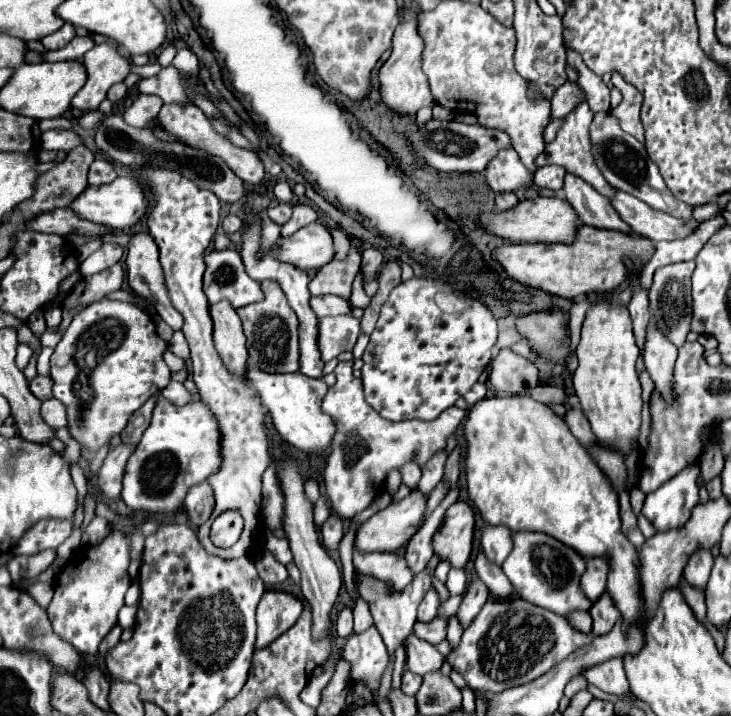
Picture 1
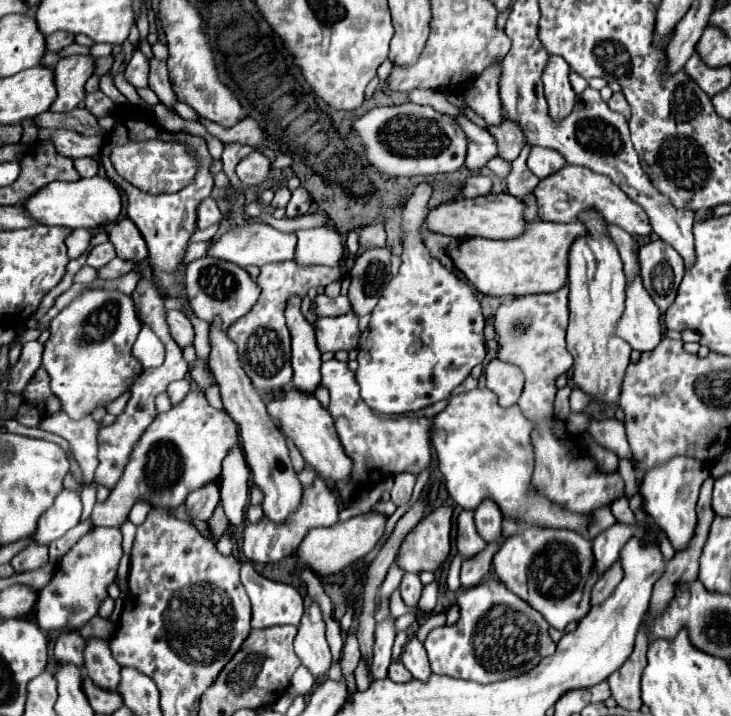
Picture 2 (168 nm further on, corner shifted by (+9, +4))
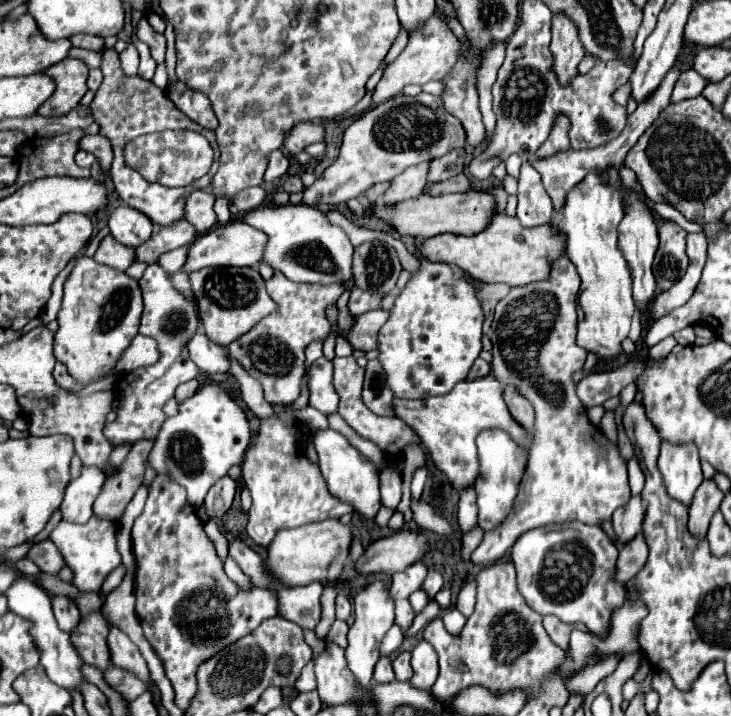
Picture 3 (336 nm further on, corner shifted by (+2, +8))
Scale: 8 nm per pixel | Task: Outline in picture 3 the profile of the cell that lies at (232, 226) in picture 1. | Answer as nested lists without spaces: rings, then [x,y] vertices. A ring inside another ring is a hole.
[[[206,190],[192,192],[188,196],[188,208],[186,208],[186,220],[194,224],[198,232],[208,232],[216,224],[216,212],[214,212],[214,196]]]

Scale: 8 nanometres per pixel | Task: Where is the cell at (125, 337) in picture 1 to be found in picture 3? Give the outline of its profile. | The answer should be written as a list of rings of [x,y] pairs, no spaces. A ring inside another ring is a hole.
[[[82,256],[64,284],[64,300],[58,312],[60,326],[54,334],[54,356],[80,386],[104,378],[114,372],[122,352],[138,334],[140,316],[142,294],[138,282],[124,272],[116,272]]]

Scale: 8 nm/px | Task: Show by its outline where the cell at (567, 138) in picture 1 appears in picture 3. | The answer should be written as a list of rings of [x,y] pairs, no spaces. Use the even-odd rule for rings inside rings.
[[[554,16],[552,18],[552,70],[556,72],[556,78],[562,86],[568,86],[576,74],[578,64],[584,58],[584,50],[580,48],[580,40],[576,36],[576,26],[566,16]]]

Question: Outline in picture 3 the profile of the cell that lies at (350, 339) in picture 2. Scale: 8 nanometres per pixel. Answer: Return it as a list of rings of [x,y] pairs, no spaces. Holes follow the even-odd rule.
[[[384,310],[366,312],[364,316],[356,316],[350,330],[346,330],[340,336],[344,336],[352,344],[354,350],[362,350],[362,352],[374,350],[376,348],[376,332],[382,328],[384,320],[388,320],[388,312],[384,312]]]

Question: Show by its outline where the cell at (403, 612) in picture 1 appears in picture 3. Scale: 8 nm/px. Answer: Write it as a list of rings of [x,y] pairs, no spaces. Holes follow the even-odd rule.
[[[380,656],[376,668],[374,668],[374,682],[386,684],[394,680],[394,670],[392,670],[392,660],[390,656]]]

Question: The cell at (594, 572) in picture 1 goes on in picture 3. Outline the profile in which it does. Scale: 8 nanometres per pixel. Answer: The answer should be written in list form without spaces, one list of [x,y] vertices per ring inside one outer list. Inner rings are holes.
[[[634,496],[624,508],[618,508],[612,514],[612,526],[616,532],[616,544],[622,546],[628,540],[632,540],[640,528],[642,528],[642,520],[644,520],[644,506],[640,496]]]

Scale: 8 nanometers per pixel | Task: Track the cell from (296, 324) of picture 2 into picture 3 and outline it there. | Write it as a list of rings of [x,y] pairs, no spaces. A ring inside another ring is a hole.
[[[326,358],[316,360],[308,372],[308,392],[310,392],[310,406],[320,410],[322,414],[332,414],[338,408],[338,396],[332,384],[332,362]]]

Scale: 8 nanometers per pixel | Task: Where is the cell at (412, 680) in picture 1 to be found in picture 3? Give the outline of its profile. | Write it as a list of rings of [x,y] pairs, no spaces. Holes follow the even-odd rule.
[[[400,652],[392,662],[396,680],[410,680],[412,666],[410,666],[411,652]]]

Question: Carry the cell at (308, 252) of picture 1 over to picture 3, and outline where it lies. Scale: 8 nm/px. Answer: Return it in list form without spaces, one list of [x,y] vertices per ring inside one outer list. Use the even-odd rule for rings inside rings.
[[[230,222],[226,226],[216,226],[214,230],[202,234],[190,248],[188,260],[186,260],[186,272],[200,270],[204,266],[256,266],[264,258],[264,248],[266,248],[268,236],[250,224],[244,222]]]

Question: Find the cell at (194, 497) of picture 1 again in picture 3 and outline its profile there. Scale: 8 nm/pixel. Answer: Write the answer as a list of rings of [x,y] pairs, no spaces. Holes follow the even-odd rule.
[[[224,476],[220,478],[206,494],[204,498],[204,508],[206,508],[206,514],[210,518],[222,518],[230,506],[232,506],[232,500],[234,500],[234,494],[236,494],[236,482],[230,478],[230,476]]]

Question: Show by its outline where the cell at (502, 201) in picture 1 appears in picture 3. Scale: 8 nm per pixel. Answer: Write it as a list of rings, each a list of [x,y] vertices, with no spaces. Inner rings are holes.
[[[460,174],[460,176],[454,176],[452,180],[444,180],[440,184],[430,186],[430,194],[440,196],[440,194],[448,194],[448,192],[468,192],[470,188],[472,188],[470,178],[466,174]]]

